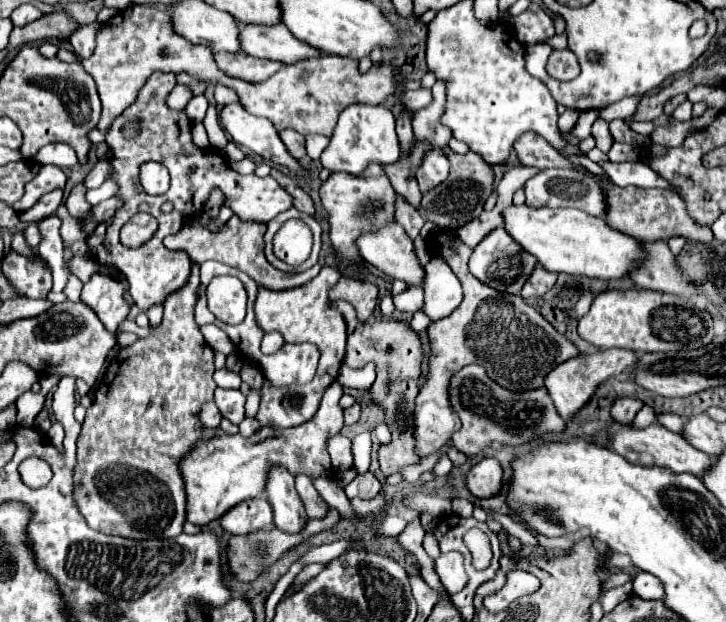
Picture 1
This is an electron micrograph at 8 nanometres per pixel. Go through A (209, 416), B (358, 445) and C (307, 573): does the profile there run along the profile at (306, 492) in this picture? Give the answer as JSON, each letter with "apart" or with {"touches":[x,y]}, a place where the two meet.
{"A":"apart","B":"apart","C":"apart"}

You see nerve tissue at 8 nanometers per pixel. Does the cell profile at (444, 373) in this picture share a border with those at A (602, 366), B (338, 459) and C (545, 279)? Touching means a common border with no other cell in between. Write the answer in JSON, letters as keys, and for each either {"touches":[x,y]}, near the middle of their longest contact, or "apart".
{"A":{"touches":[557,366]},"B":"apart","C":{"touches":[524,297]}}

